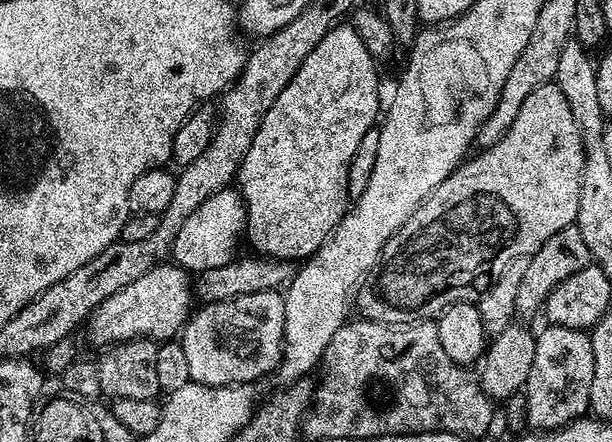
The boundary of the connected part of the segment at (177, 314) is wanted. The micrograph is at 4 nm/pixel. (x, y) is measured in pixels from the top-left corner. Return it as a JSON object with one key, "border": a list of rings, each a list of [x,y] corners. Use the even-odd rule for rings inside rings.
{"border":[[[175,263],[155,265],[142,279],[134,279],[130,287],[122,287],[106,299],[86,322],[88,337],[99,347],[111,347],[120,341],[147,337],[157,343],[173,340],[183,330],[193,312],[194,281],[188,270]]]}

